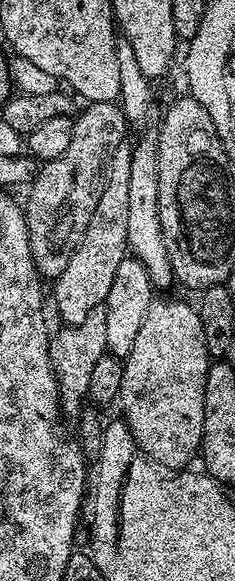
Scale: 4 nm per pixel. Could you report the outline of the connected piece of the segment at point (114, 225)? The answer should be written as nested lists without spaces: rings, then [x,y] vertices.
[[[123,144],[114,149],[108,165],[104,170],[102,190],[96,200],[96,212],[92,212],[92,220],[88,220],[88,228],[76,248],[72,252],[72,260],[68,260],[64,272],[53,279],[54,306],[58,309],[61,320],[67,326],[75,326],[92,312],[92,308],[103,305],[112,289],[112,279],[116,276],[116,268],[120,268],[120,260],[128,256],[128,179],[132,173],[132,150]]]

